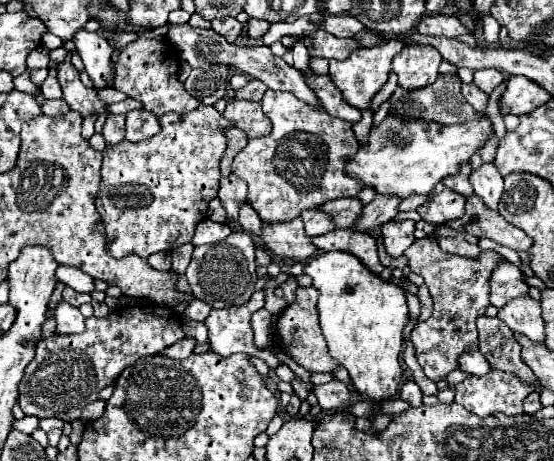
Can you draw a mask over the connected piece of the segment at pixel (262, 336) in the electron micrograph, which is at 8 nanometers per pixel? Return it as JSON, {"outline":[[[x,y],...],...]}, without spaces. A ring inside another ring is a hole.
{"outline":[[[259,309],[257,313],[255,313],[255,319],[251,321],[253,323],[253,331],[255,331],[255,345],[259,347],[259,349],[265,349],[267,347],[267,343],[269,343],[269,339],[267,339],[267,335],[269,335],[269,325],[271,323],[267,323],[267,311],[265,309]]]}

